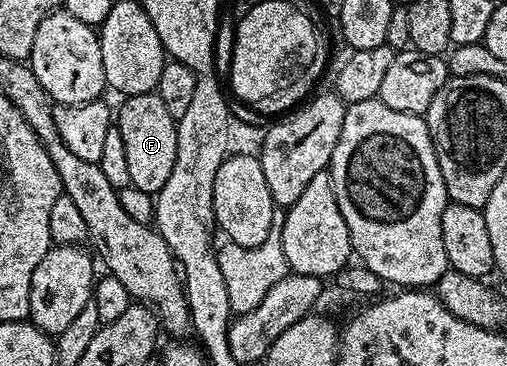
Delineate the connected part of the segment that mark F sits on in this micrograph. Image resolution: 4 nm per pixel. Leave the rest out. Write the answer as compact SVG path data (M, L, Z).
M155 93L129 95L123 102L120 111L118 107L115 112L114 126L122 133L130 181L133 187L155 196L162 189L162 185L166 185L170 172L174 170L174 157L178 153L177 120L170 117L166 105L162 105L160 96Z

